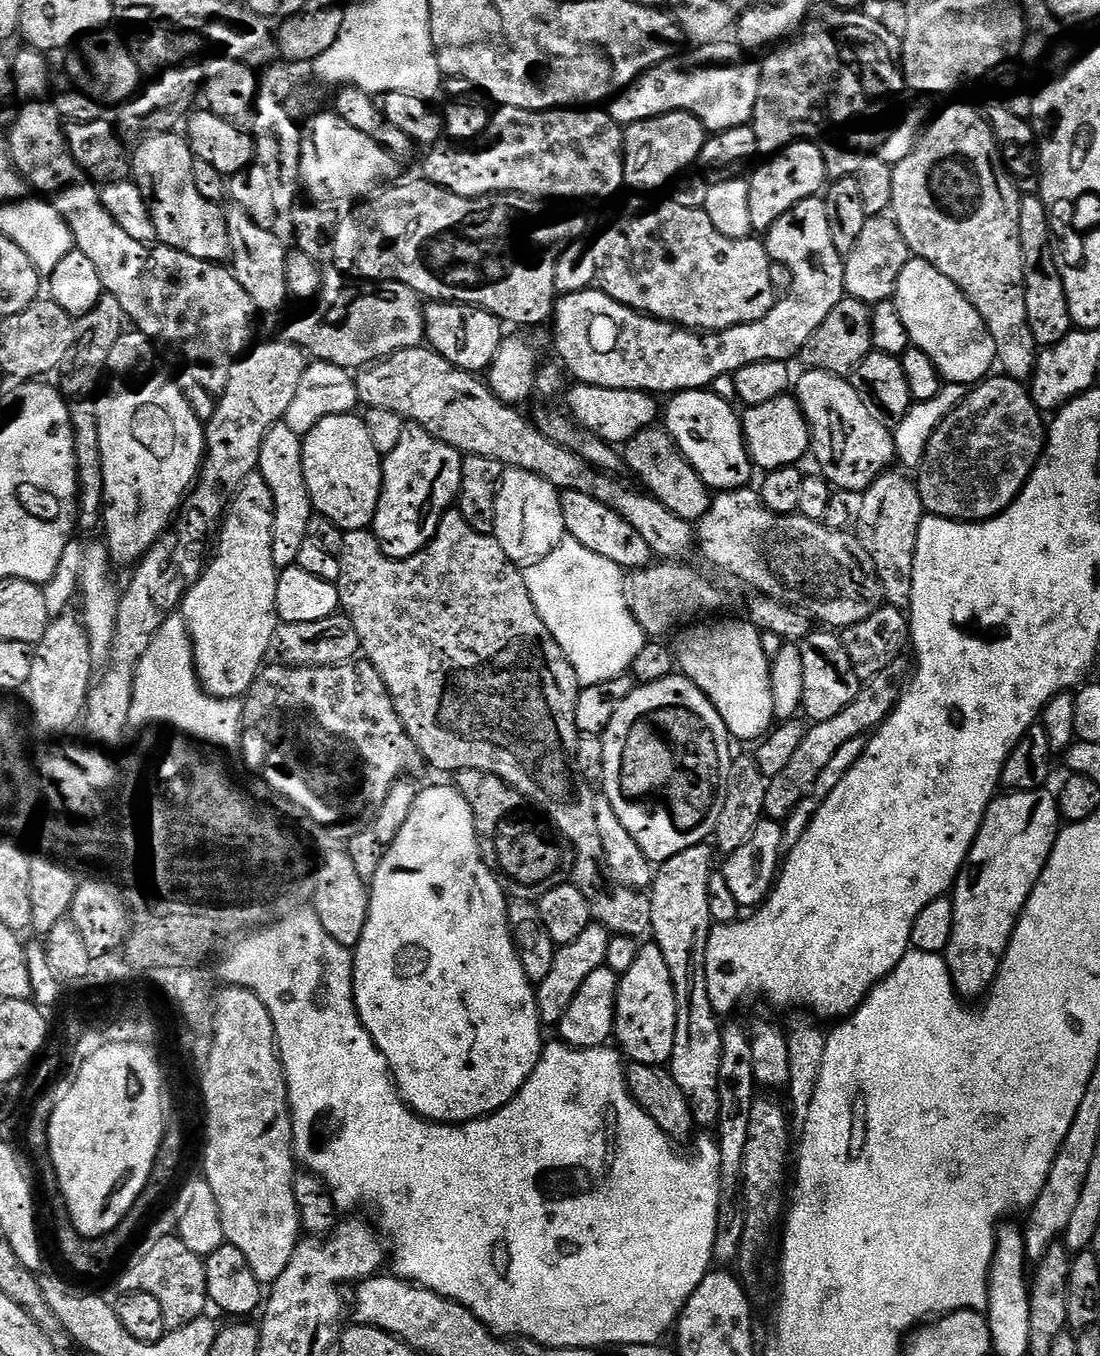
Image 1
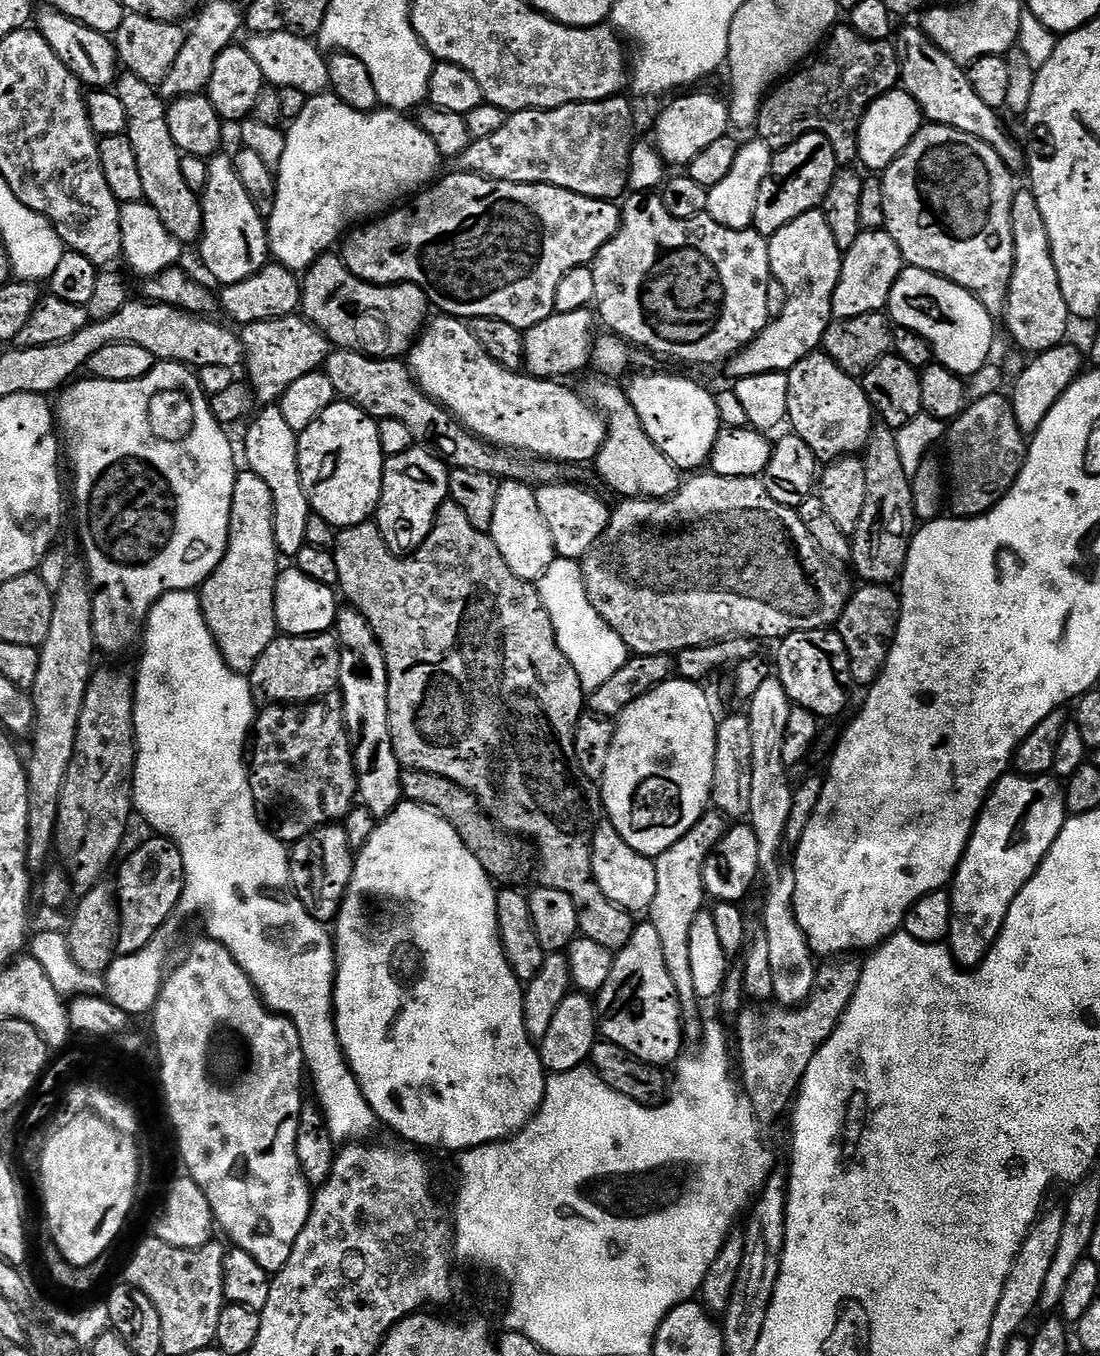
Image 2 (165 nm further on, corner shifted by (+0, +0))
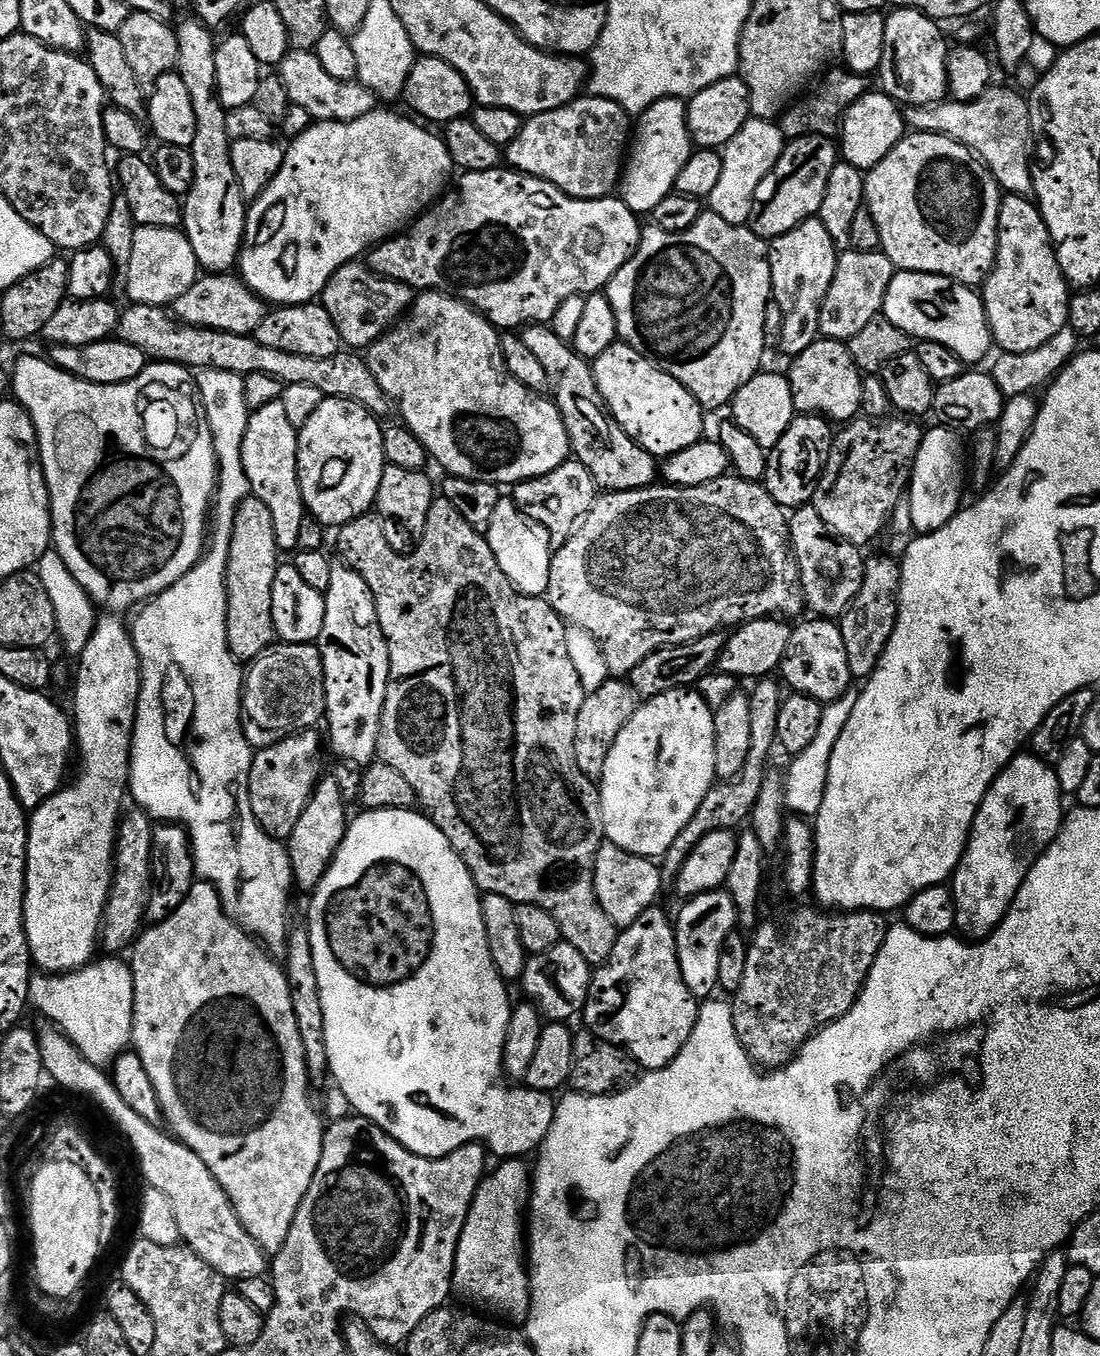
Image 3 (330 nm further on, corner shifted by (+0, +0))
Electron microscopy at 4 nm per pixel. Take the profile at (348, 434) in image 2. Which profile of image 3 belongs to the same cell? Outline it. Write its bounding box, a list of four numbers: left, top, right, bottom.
[298,398,386,530]

